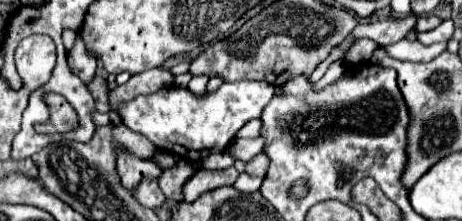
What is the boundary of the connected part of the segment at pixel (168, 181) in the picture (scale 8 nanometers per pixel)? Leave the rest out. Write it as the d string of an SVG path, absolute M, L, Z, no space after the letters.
M181 158L173 168L161 172L161 176L157 178L159 188L167 198L173 198L175 202L179 202L183 198L183 192L181 192L183 184L195 174L195 170L197 170L197 164Z

